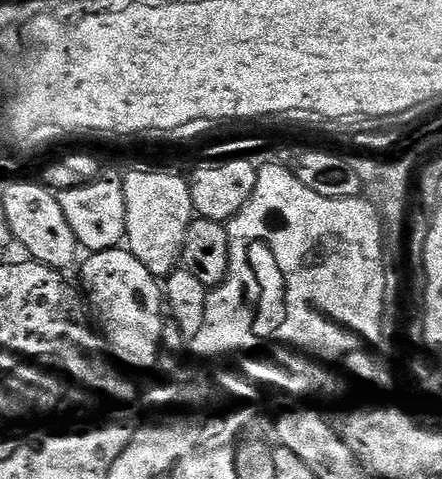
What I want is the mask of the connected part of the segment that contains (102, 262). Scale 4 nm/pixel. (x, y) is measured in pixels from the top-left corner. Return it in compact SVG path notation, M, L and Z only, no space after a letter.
M125 247L89 253L86 258L85 266L81 269L80 288L83 293L85 288L88 308L92 316L93 313L97 316L96 324L105 328L103 341L108 352L122 366L151 368L157 356L160 358L163 353L161 336L167 320L167 306L162 282L153 277L143 262Z

